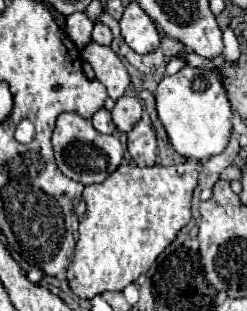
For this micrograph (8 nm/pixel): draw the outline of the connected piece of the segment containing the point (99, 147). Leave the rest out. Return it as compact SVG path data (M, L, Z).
M65 112L57 118L57 126L53 132L53 148L55 148L55 160L59 170L85 186L89 184L101 184L109 174L117 170L117 166L123 160L123 146L115 136L105 136L93 128L93 124L85 118L81 118L75 112Z

